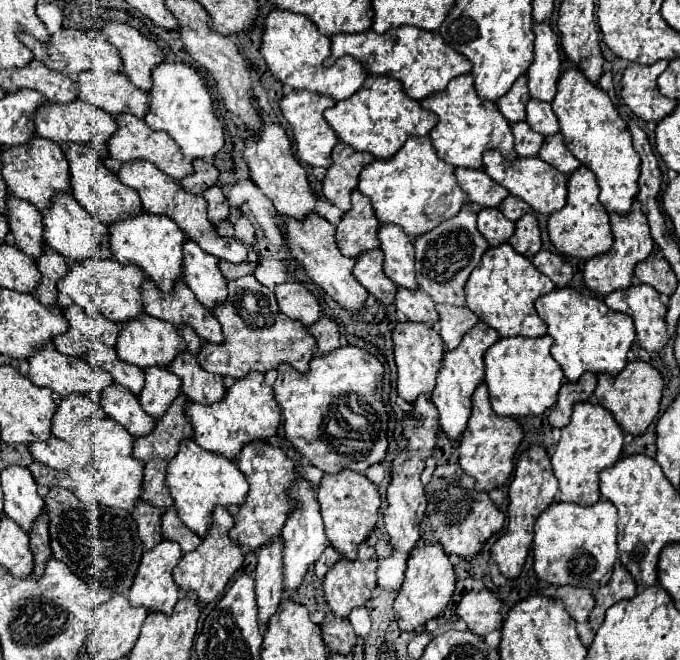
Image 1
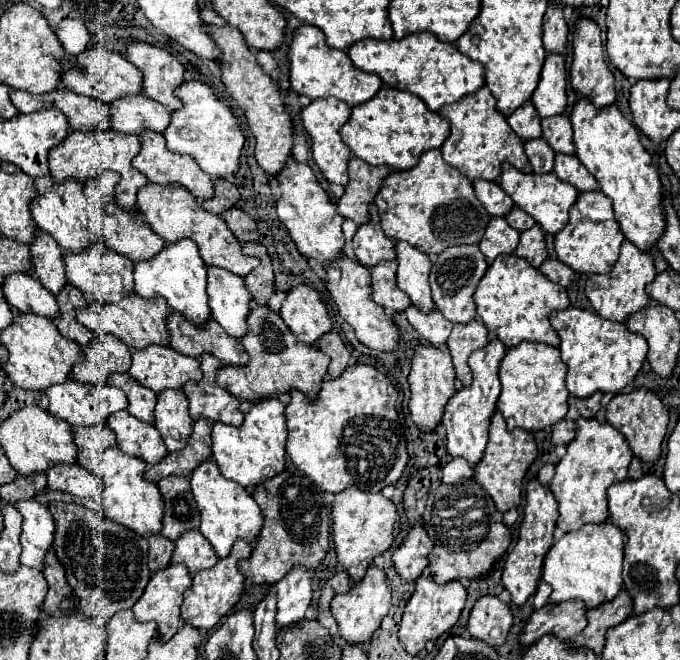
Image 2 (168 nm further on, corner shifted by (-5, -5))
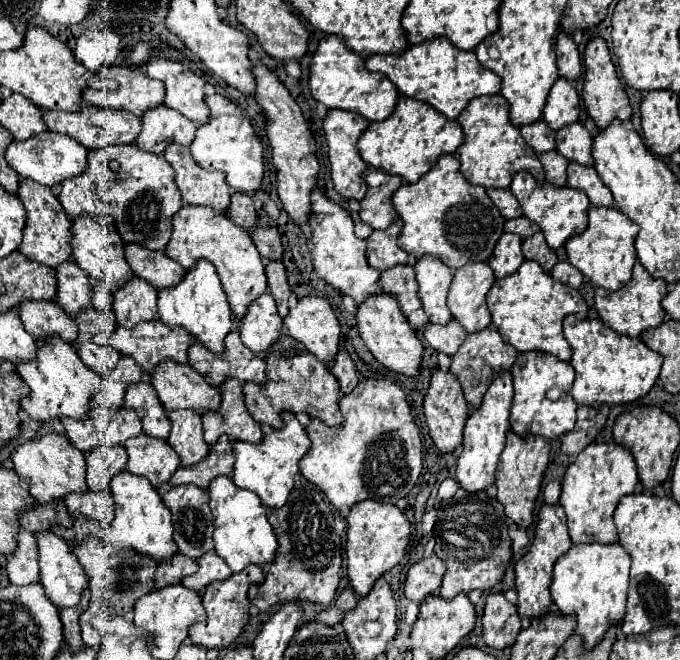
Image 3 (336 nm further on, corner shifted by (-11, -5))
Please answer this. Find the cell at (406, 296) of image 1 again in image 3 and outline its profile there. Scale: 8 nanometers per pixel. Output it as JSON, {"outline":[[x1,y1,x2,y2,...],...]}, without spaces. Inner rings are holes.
{"outline":[[456,320,448,322,444,326,428,324,424,328,424,338,434,350,444,352,446,356,454,356,456,350,460,348,460,344,466,340,466,330]]}

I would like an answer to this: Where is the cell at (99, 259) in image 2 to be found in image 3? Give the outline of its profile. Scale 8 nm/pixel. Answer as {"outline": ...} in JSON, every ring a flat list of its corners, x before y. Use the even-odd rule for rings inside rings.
{"outline":[[134,276,128,286,120,290,112,290,114,294,114,312,118,324,132,330,138,322,152,322,158,320,158,292,148,286,148,282]]}

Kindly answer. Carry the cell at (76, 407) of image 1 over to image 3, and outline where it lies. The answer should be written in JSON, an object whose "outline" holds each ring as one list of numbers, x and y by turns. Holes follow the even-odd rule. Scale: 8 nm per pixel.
{"outline":[[114,446,112,450,100,448,92,450,86,458,88,474,86,474,86,484,90,490,100,492,100,490,110,490,112,478,120,474,126,468,126,450,120,446]]}

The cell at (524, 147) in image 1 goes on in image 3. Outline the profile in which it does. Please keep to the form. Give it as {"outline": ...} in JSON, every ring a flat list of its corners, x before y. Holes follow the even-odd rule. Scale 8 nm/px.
{"outline":[[556,150,554,152,544,152,540,154,540,162,546,170,546,182,552,184,552,186,566,186,566,166,568,166,568,160,558,154]]}

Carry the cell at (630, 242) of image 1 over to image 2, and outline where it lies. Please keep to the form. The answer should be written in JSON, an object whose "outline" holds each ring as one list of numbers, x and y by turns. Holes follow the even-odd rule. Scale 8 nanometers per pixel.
{"outline":[[624,240,622,250,620,250,620,258,614,264,614,268,610,270,610,274,604,274,604,276,592,274,586,280,586,296,592,302,594,310,602,318,614,320,614,322,624,322,634,310,640,310,640,306,646,306,650,302,650,296,646,294,644,286,648,282,652,282,654,276,656,276,656,270,654,270,652,250,640,250,632,242]]}

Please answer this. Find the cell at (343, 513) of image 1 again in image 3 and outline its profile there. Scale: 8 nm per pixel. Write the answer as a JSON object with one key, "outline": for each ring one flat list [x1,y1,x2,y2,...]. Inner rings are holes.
{"outline":[[362,502,360,506,352,506,348,518,348,542,346,542,346,560,348,560,348,578,350,578,350,586,358,596,366,596,374,582,388,570,392,570,394,566,398,566,408,550,410,544,410,522,406,520,406,516,392,504,382,504,382,502]]}

